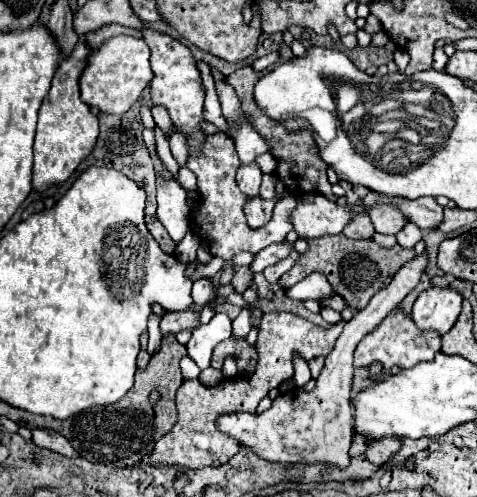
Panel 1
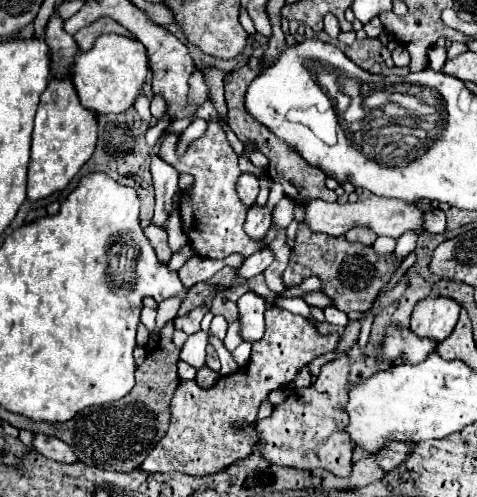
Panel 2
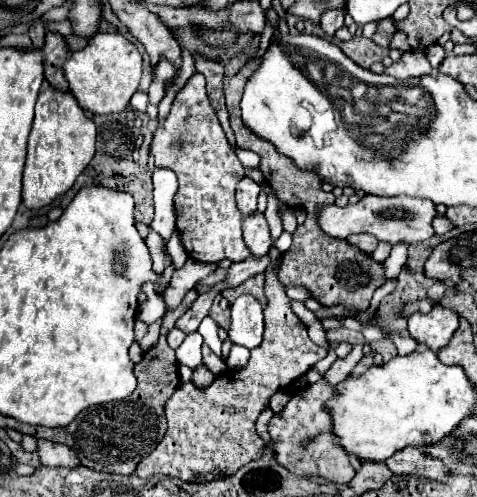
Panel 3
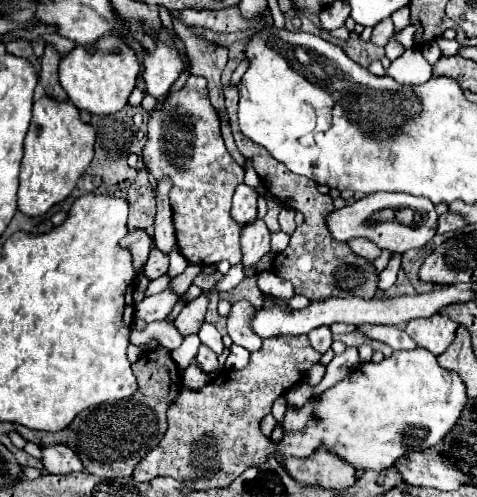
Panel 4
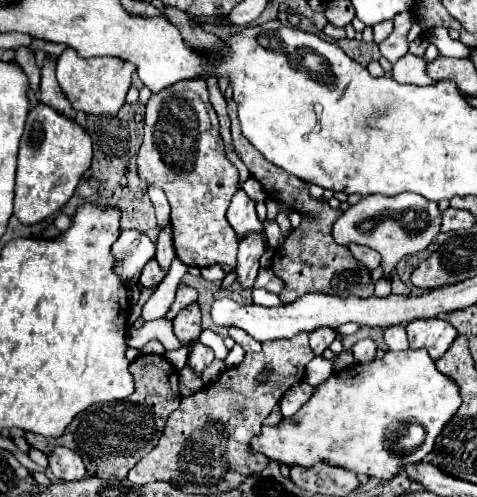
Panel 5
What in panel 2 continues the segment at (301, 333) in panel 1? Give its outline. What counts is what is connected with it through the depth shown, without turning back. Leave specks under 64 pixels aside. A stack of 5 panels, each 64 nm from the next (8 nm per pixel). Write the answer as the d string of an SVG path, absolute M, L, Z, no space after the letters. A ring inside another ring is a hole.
M280 306L268 308L266 334L262 340L254 342L244 378L224 380L224 376L220 376L208 390L200 388L194 380L180 382L170 404L170 428L150 456L140 464L140 470L148 474L180 472L188 476L206 476L244 460L258 446L258 436L254 428L240 430L234 428L234 424L246 422L252 426L256 422L258 406L272 390L290 384L300 368L308 366L316 356L336 350L336 344L336 334L322 336L302 316L296 316Z

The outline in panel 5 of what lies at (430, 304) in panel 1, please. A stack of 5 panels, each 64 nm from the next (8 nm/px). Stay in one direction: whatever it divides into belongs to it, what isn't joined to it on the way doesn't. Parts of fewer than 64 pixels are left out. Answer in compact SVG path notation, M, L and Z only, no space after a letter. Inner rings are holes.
M428 318L428 320L412 320L408 324L408 342L410 350L426 348L432 360L444 356L444 352L452 346L456 338L456 328L444 320Z

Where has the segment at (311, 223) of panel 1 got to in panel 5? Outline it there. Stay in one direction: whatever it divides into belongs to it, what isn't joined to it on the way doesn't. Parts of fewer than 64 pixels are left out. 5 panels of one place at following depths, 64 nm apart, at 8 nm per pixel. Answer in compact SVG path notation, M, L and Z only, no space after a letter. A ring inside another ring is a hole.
M404 192L404 194L392 196L392 198L374 194L374 196L362 198L354 206L350 206L334 222L332 236L342 246L360 244L360 246L368 246L368 248L380 252L384 278L390 280L398 260L408 254L416 254L420 250L424 250L438 236L440 224L442 224L442 212L438 210L436 202L428 202L422 196L412 194L412 192Z

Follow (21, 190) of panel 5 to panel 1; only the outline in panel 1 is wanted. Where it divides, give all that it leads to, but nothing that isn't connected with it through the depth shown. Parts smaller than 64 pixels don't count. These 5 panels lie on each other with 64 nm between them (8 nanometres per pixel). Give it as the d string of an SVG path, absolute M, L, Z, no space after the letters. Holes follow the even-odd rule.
M80 40L72 56L62 60L62 64L58 66L52 80L52 88L40 106L36 140L34 140L34 168L32 168L32 190L36 192L44 192L48 186L66 182L96 144L98 118L80 100L80 88L78 88L78 78L84 70L86 56L90 52L92 50Z

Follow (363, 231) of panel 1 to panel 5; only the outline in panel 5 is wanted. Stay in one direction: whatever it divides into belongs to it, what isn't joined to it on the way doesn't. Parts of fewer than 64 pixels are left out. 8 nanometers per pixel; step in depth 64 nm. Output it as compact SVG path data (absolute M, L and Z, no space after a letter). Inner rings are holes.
M350 244L348 248L350 248L352 256L354 256L356 260L360 260L370 272L380 266L380 254L378 254L376 250L372 250L372 248L368 248L368 246L358 246L358 244Z

